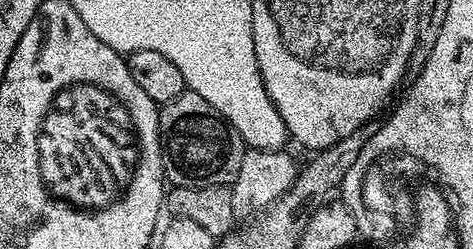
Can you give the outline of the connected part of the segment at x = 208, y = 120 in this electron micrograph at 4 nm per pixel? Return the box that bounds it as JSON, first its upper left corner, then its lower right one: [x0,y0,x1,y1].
[158,91,246,186]

